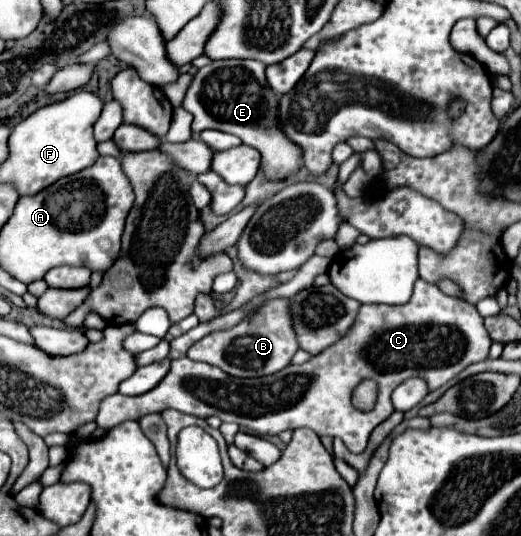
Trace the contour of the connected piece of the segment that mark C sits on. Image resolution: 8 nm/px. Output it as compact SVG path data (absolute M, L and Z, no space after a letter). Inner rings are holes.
M417 279L411 301L407 301L405 305L361 305L351 329L339 341L335 341L331 347L327 347L319 355L311 357L303 365L289 365L283 371L269 375L269 377L237 379L237 377L223 373L215 365L207 365L201 361L191 361L187 357L181 357L171 363L169 373L151 391L147 391L143 395L135 395L135 397L127 397L121 393L113 393L111 397L105 397L99 407L99 413L95 417L95 423L101 429L111 429L117 423L123 423L129 419L135 421L141 415L161 413L163 409L177 409L181 413L189 413L189 415L203 417L203 419L217 415L221 421L237 423L239 427L247 427L249 431L253 431L255 435L261 435L261 437L277 435L285 429L309 427L319 437L329 435L329 437L343 439L343 443L347 445L347 449L351 453L363 453L371 431L393 413L391 393L397 385L401 385L403 381L407 381L411 377L421 377L427 383L429 391L433 391L433 389L445 385L455 375L459 375L465 367L469 367L477 361L483 361L489 353L489 347L491 347L491 339L483 327L483 317L479 315L475 305L471 305L463 299L451 297L447 293L441 293L441 289L437 285ZM365 379L373 379L377 383L375 407L367 413L355 409L351 403L353 389L357 387L357 383L361 383Z

